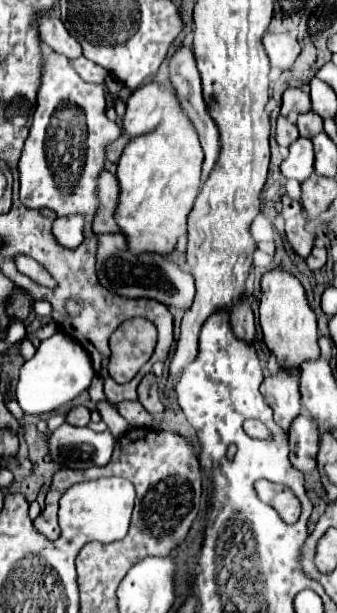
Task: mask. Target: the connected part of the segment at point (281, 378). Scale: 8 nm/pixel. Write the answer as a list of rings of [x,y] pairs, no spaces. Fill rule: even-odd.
[[[280,366],[276,374],[264,378],[260,390],[266,402],[270,404],[270,408],[274,410],[276,424],[288,432],[292,420],[302,412],[298,374],[294,374],[286,366]]]

